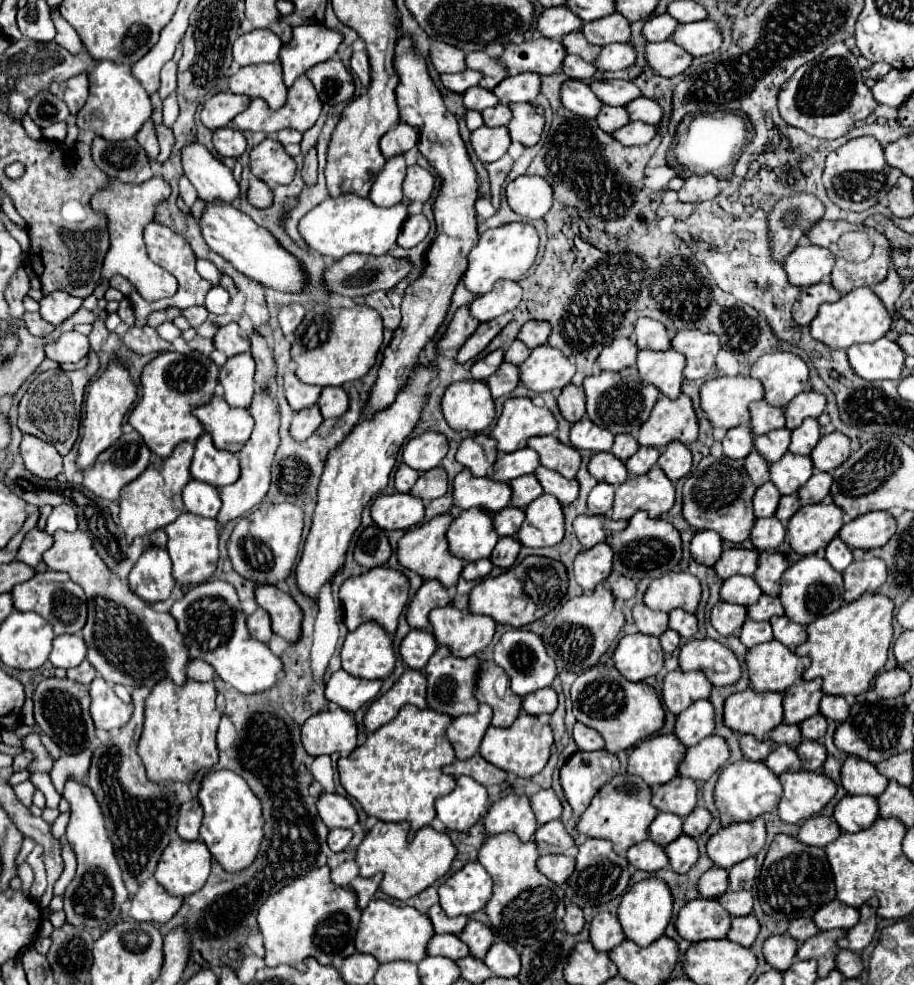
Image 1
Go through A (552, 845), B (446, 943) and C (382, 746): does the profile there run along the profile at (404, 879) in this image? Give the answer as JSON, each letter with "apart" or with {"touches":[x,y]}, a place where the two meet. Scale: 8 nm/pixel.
{"A":"apart","B":"apart","C":{"touches":[409,827]}}

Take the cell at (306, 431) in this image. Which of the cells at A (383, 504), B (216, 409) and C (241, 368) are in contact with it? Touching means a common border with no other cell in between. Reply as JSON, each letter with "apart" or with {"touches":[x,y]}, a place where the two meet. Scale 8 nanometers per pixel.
{"A":"apart","B":"apart","C":"apart"}

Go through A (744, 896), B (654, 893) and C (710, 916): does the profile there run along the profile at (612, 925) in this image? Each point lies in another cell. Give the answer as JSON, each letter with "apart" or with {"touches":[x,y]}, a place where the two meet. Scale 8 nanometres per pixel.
{"A":"apart","B":{"touches":[620,925]},"C":"apart"}

